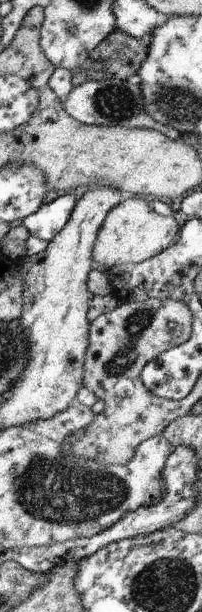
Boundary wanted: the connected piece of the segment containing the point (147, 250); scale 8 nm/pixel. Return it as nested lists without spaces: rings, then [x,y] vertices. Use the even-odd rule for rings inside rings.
[[[130,197],[113,207],[106,215],[104,224],[97,234],[93,248],[93,267],[101,270],[114,265],[140,263],[155,255],[161,254],[178,235],[178,223],[174,216],[163,216],[155,212],[150,204],[151,199]]]

